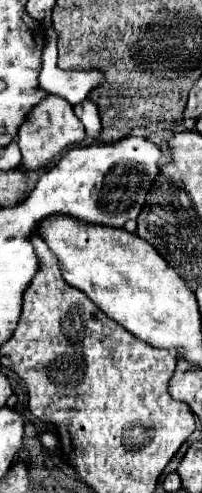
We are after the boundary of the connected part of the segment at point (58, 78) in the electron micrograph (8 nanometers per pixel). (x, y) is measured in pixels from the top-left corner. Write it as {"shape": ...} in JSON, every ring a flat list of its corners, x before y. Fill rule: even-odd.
{"shape":[[55,27,47,29,45,44,42,53,41,75,39,75,39,85,41,89,65,97,67,101,79,101,85,99,99,81,103,81,103,71,101,69,91,69,83,73,69,73,61,71,57,64,57,31]]}

